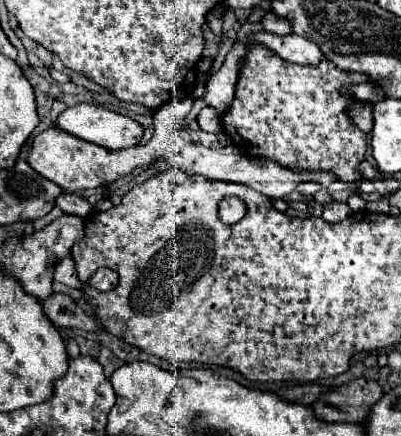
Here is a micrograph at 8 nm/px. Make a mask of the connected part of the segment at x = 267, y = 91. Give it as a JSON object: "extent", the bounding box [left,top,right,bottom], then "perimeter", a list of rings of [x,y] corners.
{"extent":[223,44,367,182],"perimeter":[[[249,44],[247,56],[241,60],[235,98],[231,108],[223,114],[223,130],[233,140],[233,144],[249,158],[263,158],[275,160],[285,168],[295,168],[295,172],[313,172],[313,170],[327,170],[337,176],[339,182],[355,182],[361,174],[355,170],[357,162],[365,158],[367,150],[367,136],[351,120],[345,116],[345,108],[349,106],[349,98],[341,96],[337,88],[343,84],[357,84],[367,80],[359,74],[347,74],[335,68],[329,60],[323,60],[319,66],[299,66],[281,60],[275,52],[271,52],[263,44]]]}

